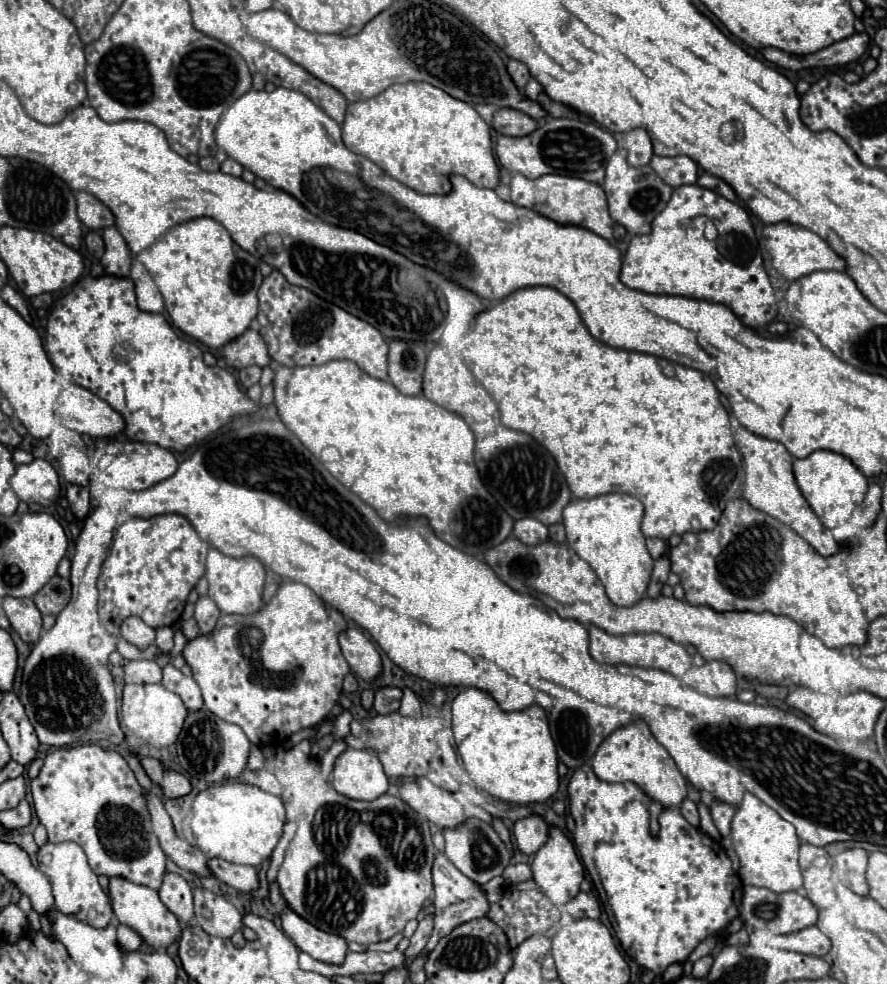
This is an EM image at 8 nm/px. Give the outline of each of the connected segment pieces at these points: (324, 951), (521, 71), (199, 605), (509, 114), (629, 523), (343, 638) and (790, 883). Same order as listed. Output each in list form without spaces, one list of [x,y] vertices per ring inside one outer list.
[[[284,906],[280,920],[282,920],[282,930],[294,940],[294,944],[302,952],[310,954],[312,958],[320,962],[328,962],[328,964],[344,962],[344,956],[348,952],[344,938],[318,930],[316,926],[312,926],[308,920],[298,916],[288,906]]]
[[[510,60],[510,62],[508,62],[508,74],[512,76],[512,80],[514,80],[514,84],[518,86],[518,90],[522,90],[522,88],[526,86],[526,82],[530,80],[528,68],[526,68],[522,62],[518,62],[518,60]]]
[[[200,596],[198,602],[196,602],[194,618],[196,618],[198,626],[200,626],[200,632],[208,634],[208,632],[212,632],[212,628],[216,626],[216,620],[220,618],[220,610],[208,596]]]
[[[502,108],[494,114],[492,128],[498,134],[506,134],[506,136],[526,136],[538,128],[538,122],[520,110]]]
[[[604,494],[590,500],[572,498],[564,508],[566,544],[592,566],[616,606],[636,604],[646,594],[652,576],[654,560],[640,530],[642,514],[642,502],[630,494]]]
[[[348,628],[340,634],[340,646],[352,672],[366,682],[374,682],[382,672],[382,660],[374,644],[358,630]]]
[[[750,792],[744,794],[744,800],[740,802],[740,806],[736,808],[736,814],[732,818],[732,834],[730,836],[732,836],[732,842],[734,842],[734,850],[740,858],[740,872],[738,874],[744,880],[744,884],[764,886],[764,888],[770,888],[774,892],[788,892],[788,890],[802,888],[802,872],[800,872],[800,866],[798,866],[800,838],[796,836],[796,828],[790,822],[786,822],[768,804],[758,800],[754,794],[750,794]]]

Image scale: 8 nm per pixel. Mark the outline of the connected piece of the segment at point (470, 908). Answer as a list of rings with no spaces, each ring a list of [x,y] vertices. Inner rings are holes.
[[[438,854],[436,860],[434,860],[434,868],[432,868],[432,876],[434,876],[434,914],[436,914],[436,928],[434,928],[434,934],[426,946],[426,950],[432,950],[436,946],[436,942],[450,934],[452,928],[456,928],[460,922],[470,922],[470,920],[476,920],[476,918],[484,918],[490,910],[490,904],[488,904],[488,898],[486,898],[486,892],[482,890],[482,886],[474,880],[470,880],[468,876],[464,876],[444,854]]]

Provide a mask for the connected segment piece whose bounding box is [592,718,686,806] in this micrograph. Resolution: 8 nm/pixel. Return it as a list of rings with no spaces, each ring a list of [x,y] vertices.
[[[634,718],[630,724],[614,730],[596,750],[592,768],[596,776],[604,782],[624,782],[632,780],[638,784],[652,800],[664,806],[680,806],[686,798],[686,778],[676,768],[672,756],[662,744],[652,736],[648,724],[642,718]]]

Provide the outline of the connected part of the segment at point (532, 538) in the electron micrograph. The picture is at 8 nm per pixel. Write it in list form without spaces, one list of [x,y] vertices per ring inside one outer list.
[[[520,518],[514,522],[512,532],[524,544],[540,544],[548,540],[548,528],[536,518]]]

